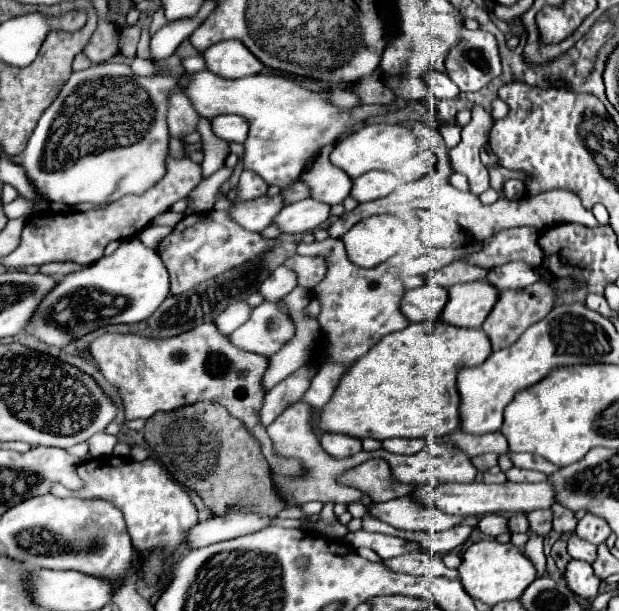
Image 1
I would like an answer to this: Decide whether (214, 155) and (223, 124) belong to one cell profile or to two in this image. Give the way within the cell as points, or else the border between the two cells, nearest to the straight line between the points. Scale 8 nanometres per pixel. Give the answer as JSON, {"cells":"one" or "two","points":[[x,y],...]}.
{"cells":"two","points":[[210,120],[210,128],[213,130],[213,133],[220,140],[225,140],[230,143]]}

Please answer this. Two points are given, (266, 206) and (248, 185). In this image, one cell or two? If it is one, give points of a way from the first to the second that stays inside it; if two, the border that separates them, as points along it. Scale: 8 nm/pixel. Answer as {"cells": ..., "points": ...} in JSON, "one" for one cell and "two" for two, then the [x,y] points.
{"cells":"two","points":[[236,201],[245,202],[250,201],[251,199],[257,199],[257,197],[267,195]]}

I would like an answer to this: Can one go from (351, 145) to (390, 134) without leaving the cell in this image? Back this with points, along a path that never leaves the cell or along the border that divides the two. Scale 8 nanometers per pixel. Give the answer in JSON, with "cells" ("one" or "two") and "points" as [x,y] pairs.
{"cells":"one","points":[[371,145]]}

